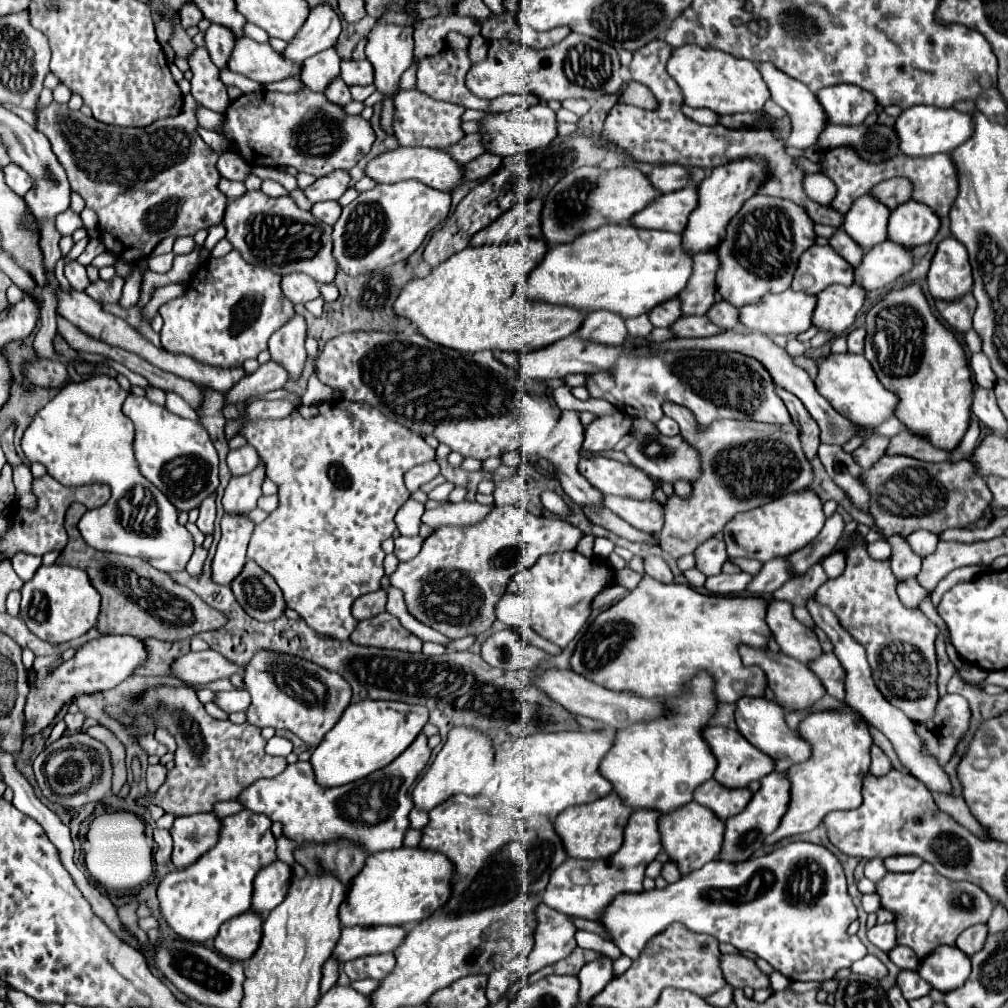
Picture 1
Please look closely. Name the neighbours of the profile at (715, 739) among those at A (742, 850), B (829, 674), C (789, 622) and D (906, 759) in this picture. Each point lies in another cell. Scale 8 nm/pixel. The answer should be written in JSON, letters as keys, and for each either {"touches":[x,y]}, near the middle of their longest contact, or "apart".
{"A":{"touches":[765,775]},"B":"apart","C":"apart","D":"apart"}

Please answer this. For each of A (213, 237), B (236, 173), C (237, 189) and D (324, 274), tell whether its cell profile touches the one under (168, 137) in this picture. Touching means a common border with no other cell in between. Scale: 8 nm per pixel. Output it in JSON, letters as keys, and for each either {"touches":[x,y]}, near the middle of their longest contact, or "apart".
{"A":{"touches":[214,225]},"B":{"touches":[217,167]},"C":{"touches":[221,190]},"D":{"touches":[225,211]}}

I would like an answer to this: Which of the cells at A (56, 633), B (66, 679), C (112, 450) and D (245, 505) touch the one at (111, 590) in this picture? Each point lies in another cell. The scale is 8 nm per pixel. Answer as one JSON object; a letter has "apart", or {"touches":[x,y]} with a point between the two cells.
{"A":{"touches":[90,583]},"B":{"touches":[124,634]},"C":{"touches":[115,552]},"D":"apart"}

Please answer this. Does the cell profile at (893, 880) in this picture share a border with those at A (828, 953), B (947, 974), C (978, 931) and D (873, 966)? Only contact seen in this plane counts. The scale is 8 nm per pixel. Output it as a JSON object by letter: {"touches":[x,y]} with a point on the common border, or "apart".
{"A":"apart","B":{"touches":[936,948]},"C":{"touches":[967,928]},"D":"apart"}

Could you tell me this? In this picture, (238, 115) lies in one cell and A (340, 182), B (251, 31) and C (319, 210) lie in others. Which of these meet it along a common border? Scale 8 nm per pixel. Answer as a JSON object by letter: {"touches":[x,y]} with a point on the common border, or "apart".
{"A":{"touches":[330,172]},"B":"apart","C":"apart"}

